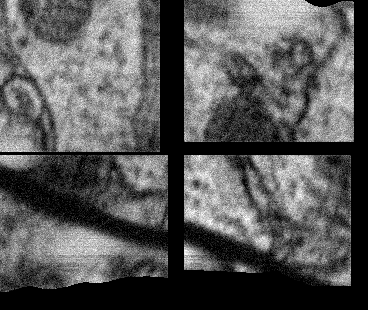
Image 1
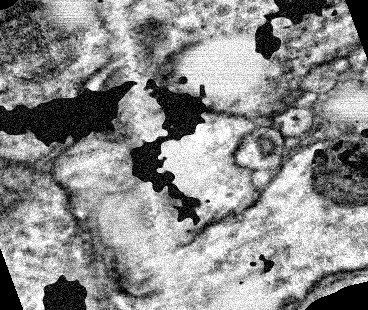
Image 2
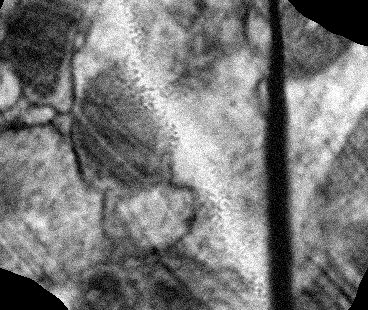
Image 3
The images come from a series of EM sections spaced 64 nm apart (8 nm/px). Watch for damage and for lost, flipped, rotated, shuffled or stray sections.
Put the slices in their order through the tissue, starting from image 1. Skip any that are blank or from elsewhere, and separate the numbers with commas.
1, 3, 2

